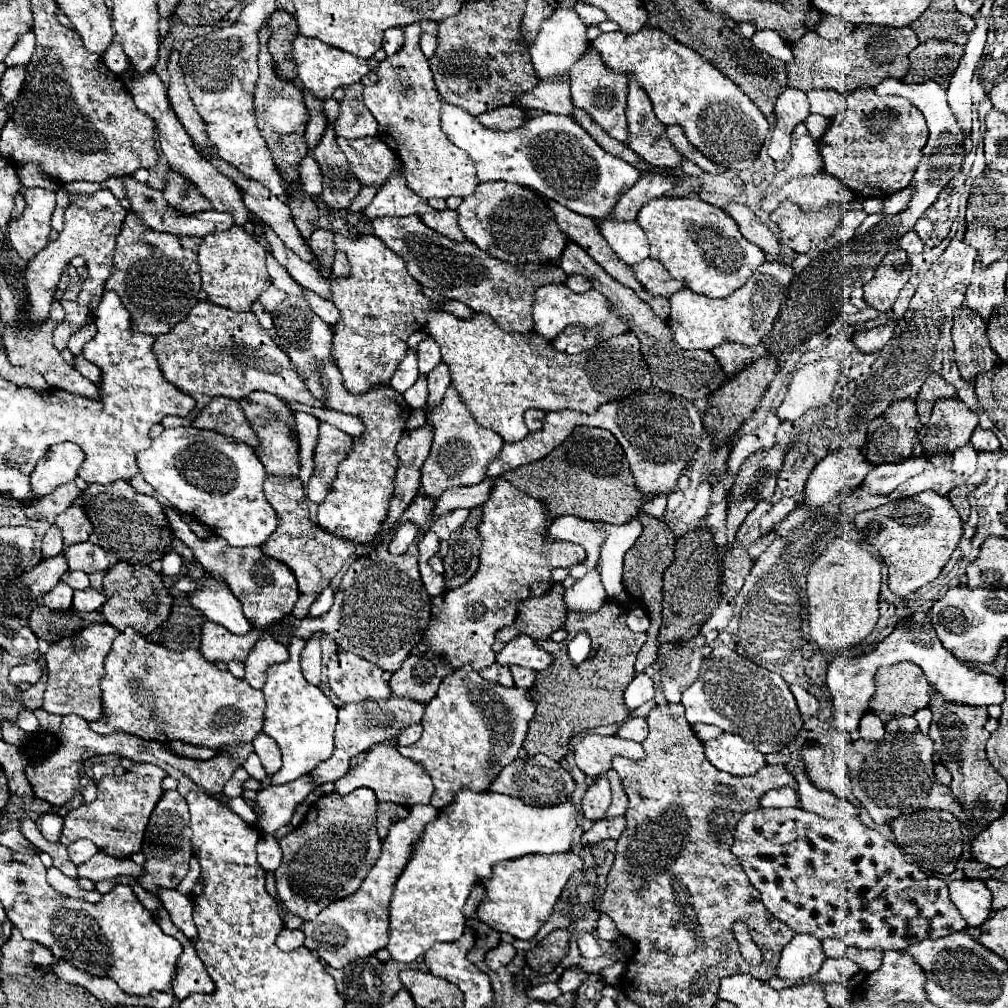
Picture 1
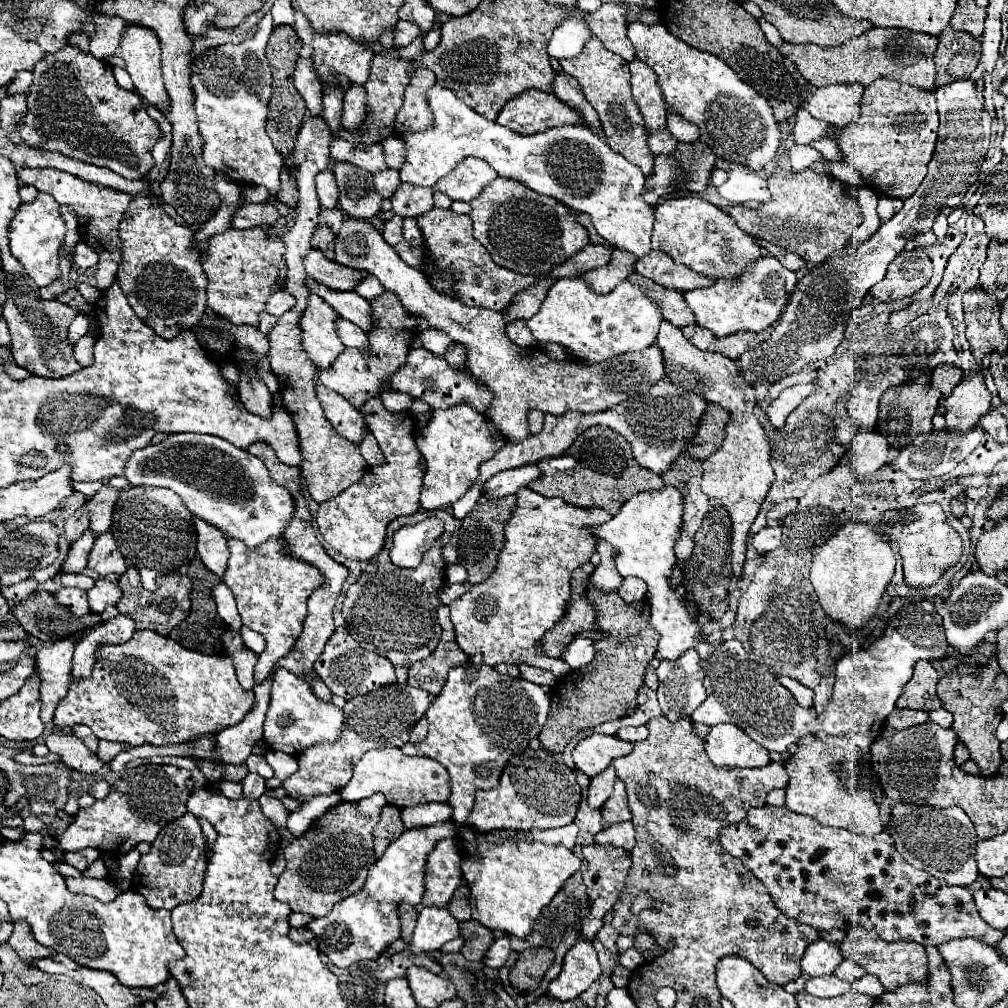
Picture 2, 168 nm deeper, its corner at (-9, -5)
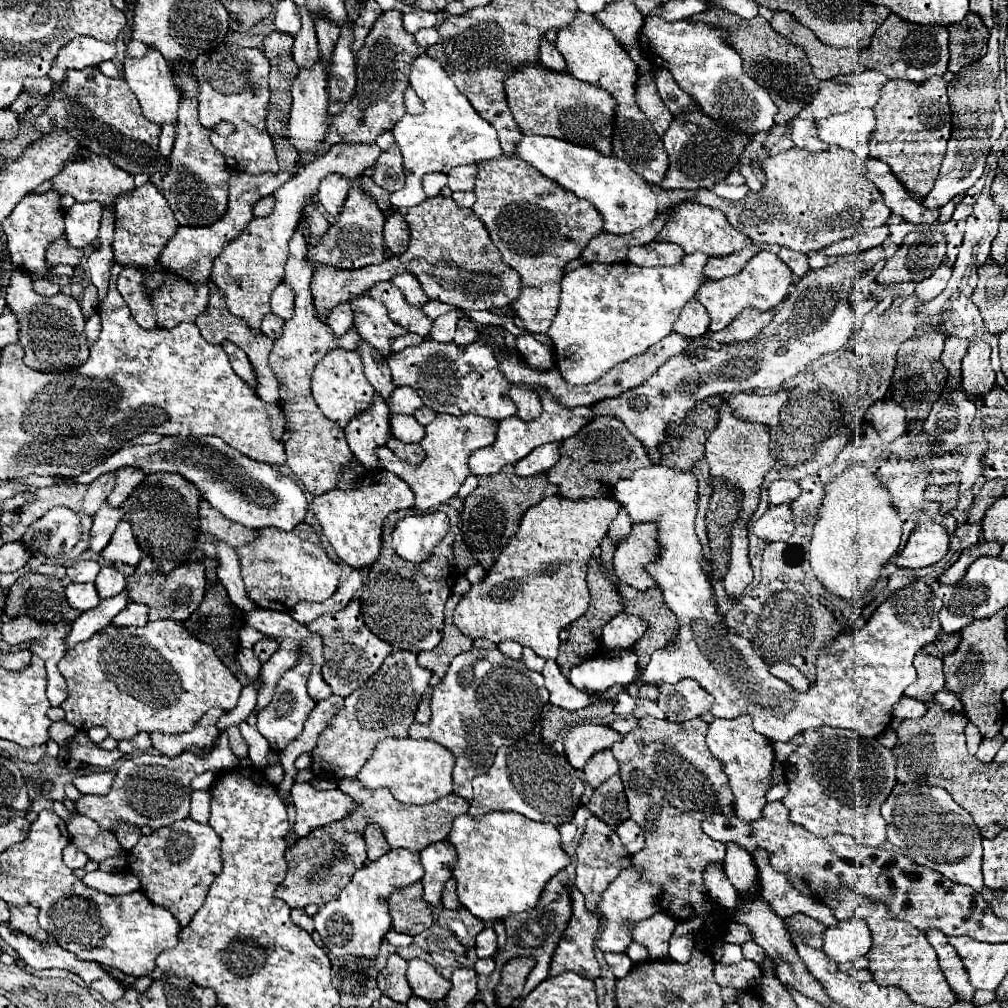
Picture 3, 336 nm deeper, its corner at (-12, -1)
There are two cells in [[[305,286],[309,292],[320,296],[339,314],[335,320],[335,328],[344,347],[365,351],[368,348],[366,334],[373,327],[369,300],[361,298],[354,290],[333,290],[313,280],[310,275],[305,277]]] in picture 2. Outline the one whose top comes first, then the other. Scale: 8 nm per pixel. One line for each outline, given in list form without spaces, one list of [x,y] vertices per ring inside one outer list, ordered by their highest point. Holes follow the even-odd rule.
[[[310,275],[305,277],[305,286],[308,287],[309,292],[320,296],[342,318],[346,318],[349,322],[360,326],[366,333],[372,329],[370,302],[366,298],[361,298],[354,290],[333,290],[328,286],[322,285],[317,280],[313,280]]]
[[[338,316],[335,320],[335,328],[344,347],[359,348],[360,351],[365,351],[368,348],[367,333],[360,326]]]

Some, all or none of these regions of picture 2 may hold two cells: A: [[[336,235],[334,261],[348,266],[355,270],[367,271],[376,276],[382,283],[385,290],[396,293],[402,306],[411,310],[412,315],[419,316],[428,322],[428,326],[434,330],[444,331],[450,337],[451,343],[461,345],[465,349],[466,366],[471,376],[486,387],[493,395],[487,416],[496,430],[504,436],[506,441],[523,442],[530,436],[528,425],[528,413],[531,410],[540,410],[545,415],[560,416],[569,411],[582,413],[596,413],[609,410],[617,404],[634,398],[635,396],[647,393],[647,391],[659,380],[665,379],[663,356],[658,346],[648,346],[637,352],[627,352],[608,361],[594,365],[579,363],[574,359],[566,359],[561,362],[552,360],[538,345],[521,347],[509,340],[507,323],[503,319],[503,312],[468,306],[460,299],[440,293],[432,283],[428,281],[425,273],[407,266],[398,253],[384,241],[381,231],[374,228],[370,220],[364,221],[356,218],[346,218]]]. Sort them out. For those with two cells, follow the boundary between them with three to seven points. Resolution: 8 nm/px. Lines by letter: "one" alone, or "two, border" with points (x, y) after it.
A: one

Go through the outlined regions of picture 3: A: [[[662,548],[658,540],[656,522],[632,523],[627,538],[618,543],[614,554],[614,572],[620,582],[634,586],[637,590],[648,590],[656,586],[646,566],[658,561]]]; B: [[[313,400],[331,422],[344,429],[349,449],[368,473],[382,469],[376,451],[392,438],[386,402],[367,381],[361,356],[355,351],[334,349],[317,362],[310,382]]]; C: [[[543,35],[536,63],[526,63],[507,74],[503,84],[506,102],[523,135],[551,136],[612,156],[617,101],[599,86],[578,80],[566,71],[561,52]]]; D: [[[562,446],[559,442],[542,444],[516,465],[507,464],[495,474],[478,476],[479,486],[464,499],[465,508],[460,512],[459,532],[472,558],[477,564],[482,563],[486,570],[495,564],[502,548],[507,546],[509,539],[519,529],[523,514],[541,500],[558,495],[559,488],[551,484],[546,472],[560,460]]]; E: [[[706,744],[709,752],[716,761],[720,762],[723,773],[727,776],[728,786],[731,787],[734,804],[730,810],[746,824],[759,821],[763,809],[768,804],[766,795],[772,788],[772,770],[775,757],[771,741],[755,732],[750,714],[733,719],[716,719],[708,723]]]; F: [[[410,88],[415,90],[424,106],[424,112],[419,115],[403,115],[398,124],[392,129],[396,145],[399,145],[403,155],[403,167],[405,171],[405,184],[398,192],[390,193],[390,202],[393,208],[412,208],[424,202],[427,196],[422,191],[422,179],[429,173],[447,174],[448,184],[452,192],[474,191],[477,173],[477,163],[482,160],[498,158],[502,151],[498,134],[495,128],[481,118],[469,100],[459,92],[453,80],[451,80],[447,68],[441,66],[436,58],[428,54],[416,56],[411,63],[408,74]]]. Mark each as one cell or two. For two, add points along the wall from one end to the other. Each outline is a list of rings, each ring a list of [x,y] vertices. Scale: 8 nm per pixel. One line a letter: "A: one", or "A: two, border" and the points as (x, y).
A: one
B: two, border (375, 393), (369, 408), (357, 413), (343, 428)
C: two, border (537, 61), (550, 69), (566, 71)
D: two, border (515, 465), (514, 470), (519, 475), (533, 475), (541, 471), (545, 473)
E: one
F: two, border (476, 163), (455, 165), (446, 173)

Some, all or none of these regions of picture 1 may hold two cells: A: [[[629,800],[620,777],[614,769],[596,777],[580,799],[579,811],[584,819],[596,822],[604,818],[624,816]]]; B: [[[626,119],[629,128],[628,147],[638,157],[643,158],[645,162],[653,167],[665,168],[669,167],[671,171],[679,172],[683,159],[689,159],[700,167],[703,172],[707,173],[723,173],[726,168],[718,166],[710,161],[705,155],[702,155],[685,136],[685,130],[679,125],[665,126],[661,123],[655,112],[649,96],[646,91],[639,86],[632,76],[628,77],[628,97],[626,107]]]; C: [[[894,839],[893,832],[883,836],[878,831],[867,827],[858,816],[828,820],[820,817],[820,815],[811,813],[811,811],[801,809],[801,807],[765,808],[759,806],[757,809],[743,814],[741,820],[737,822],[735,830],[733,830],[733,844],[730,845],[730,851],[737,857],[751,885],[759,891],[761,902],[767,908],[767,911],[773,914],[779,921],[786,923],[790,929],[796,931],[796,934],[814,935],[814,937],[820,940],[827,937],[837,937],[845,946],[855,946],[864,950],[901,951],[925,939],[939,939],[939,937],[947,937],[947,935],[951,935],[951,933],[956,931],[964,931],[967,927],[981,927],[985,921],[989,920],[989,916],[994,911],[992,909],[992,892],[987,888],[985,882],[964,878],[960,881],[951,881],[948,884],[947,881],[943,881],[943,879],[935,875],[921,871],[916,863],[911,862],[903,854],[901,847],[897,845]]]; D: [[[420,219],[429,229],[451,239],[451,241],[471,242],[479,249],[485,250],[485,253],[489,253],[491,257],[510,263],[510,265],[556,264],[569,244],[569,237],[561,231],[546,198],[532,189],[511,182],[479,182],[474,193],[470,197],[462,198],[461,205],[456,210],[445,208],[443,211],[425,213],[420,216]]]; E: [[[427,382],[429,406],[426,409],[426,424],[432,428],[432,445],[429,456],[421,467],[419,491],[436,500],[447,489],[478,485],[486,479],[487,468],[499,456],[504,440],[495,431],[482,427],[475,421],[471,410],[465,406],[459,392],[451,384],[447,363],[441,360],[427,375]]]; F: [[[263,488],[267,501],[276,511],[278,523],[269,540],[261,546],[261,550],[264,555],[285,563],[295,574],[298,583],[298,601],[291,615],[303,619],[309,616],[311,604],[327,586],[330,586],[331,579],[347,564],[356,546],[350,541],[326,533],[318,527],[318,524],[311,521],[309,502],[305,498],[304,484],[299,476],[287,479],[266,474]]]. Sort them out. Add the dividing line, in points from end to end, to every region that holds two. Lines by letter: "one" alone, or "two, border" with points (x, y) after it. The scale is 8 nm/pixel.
A: two, border (606, 774), (611, 793), (610, 802), (605, 811), (606, 817)
B: two, border (666, 126), (666, 137), (684, 158)
C: two, border (948, 884), (950, 900), (969, 926)
D: two, border (456, 209), (459, 228), (467, 240)
E: two, border (450, 383), (446, 387), (440, 401), (426, 412)
F: one

